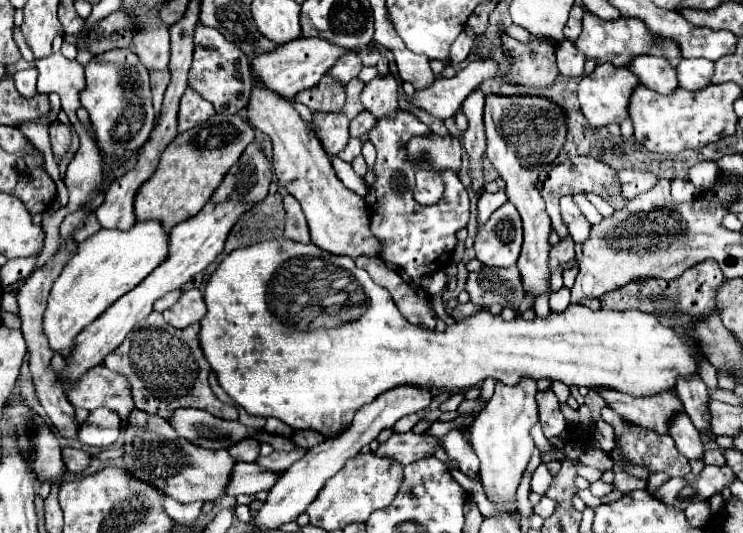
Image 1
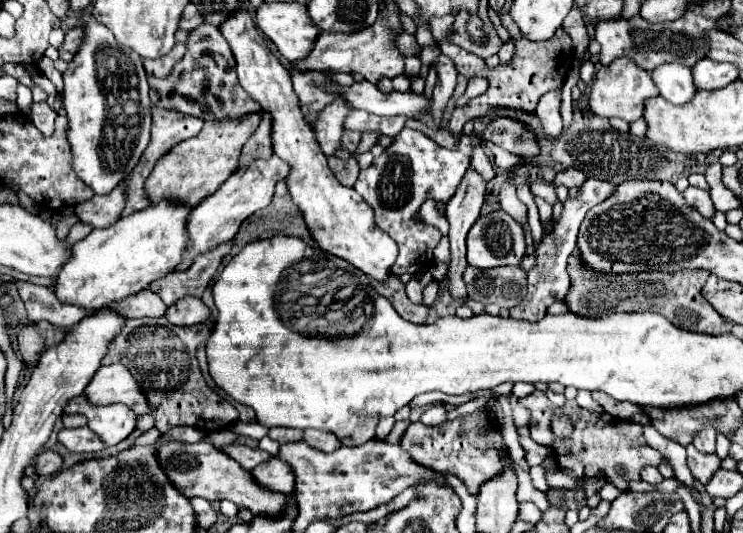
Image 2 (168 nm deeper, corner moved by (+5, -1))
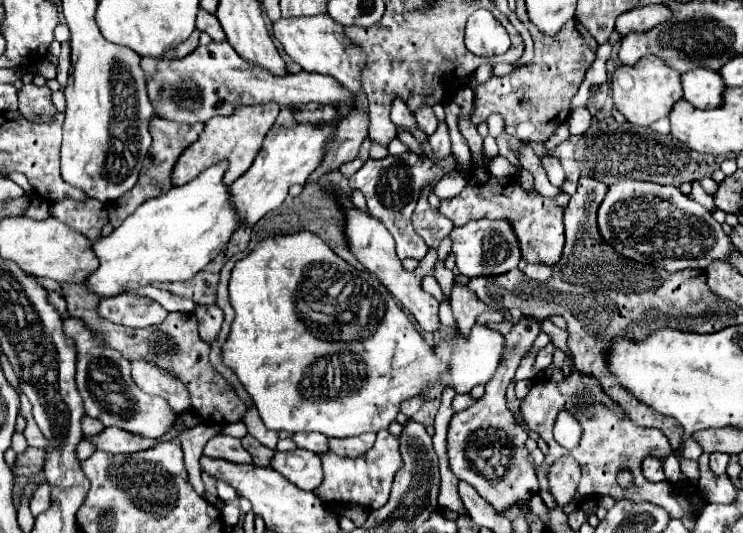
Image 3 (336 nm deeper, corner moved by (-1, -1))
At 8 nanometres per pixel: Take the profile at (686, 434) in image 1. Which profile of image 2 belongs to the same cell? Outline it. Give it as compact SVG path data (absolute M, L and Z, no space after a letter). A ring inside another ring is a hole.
M686 445L688 451L688 467L692 471L692 475L706 485L708 479L712 477L714 471L720 469L720 459L716 455L708 455L708 453L698 453L698 449L694 449L694 445Z

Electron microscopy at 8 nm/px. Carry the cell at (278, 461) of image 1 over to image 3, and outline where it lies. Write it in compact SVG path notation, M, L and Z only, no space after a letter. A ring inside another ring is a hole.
M218 435L212 437L204 445L204 455L212 459L226 459L232 463L252 463L252 457L246 449L242 449L240 439L234 439L230 435Z

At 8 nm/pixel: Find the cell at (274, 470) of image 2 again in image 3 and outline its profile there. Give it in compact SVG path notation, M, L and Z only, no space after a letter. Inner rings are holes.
M296 449L288 453L276 451L270 467L304 491L314 491L316 487L320 487L320 481L324 481L320 457L306 449Z

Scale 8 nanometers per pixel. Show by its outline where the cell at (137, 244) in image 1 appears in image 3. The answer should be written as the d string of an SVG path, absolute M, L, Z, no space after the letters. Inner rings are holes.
M228 163L212 165L204 173L200 173L196 179L188 181L186 185L172 187L168 193L148 199L118 229L114 229L112 235L98 239L94 243L94 253L100 259L100 267L88 277L86 287L94 291L98 297L114 297L124 291L130 293L138 287L158 283L158 281L160 283L188 281L198 271L202 271L212 259L216 259L218 253L224 251L230 237L240 225L240 217L230 201L230 191L222 181L226 169L228 169Z

